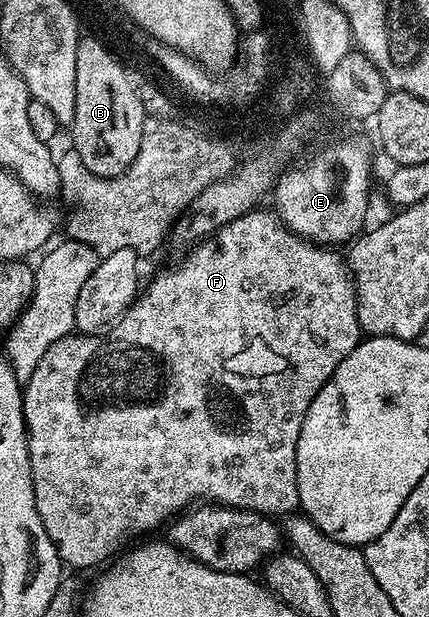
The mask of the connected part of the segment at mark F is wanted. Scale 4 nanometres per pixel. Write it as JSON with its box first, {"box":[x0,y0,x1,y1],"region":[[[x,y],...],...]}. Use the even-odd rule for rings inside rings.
{"box":[23,208,361,570],"region":[[[256,208],[245,216],[225,224],[216,234],[203,239],[194,250],[186,251],[182,255],[183,262],[177,263],[172,270],[161,271],[148,286],[146,283],[145,289],[131,303],[131,307],[123,313],[122,318],[102,336],[78,332],[69,333],[61,340],[57,340],[57,344],[53,344],[53,348],[49,348],[49,352],[45,352],[45,356],[41,356],[41,364],[37,364],[37,368],[33,368],[33,376],[29,376],[29,380],[23,386],[23,419],[27,425],[33,492],[37,500],[37,512],[41,516],[41,524],[45,524],[45,532],[49,532],[49,540],[53,540],[64,567],[76,566],[79,570],[87,570],[90,566],[100,565],[99,567],[102,567],[108,561],[106,558],[122,542],[127,542],[130,538],[137,537],[138,534],[147,534],[150,530],[157,529],[158,526],[164,525],[163,527],[166,527],[176,516],[204,500],[221,506],[235,506],[238,510],[256,510],[258,514],[268,516],[276,516],[275,514],[286,516],[294,514],[300,509],[299,493],[297,492],[297,456],[295,453],[297,452],[297,436],[301,436],[301,424],[305,424],[305,412],[309,412],[309,404],[313,404],[313,396],[317,396],[317,392],[321,392],[321,388],[325,388],[329,376],[333,376],[333,372],[337,372],[337,364],[341,364],[341,360],[345,360],[345,356],[349,356],[349,352],[353,352],[353,348],[359,346],[361,331],[357,320],[355,284],[351,281],[351,272],[344,255],[338,249],[316,246],[314,242],[309,242],[306,238],[299,238],[270,209],[267,209],[268,211],[263,209]]]}

